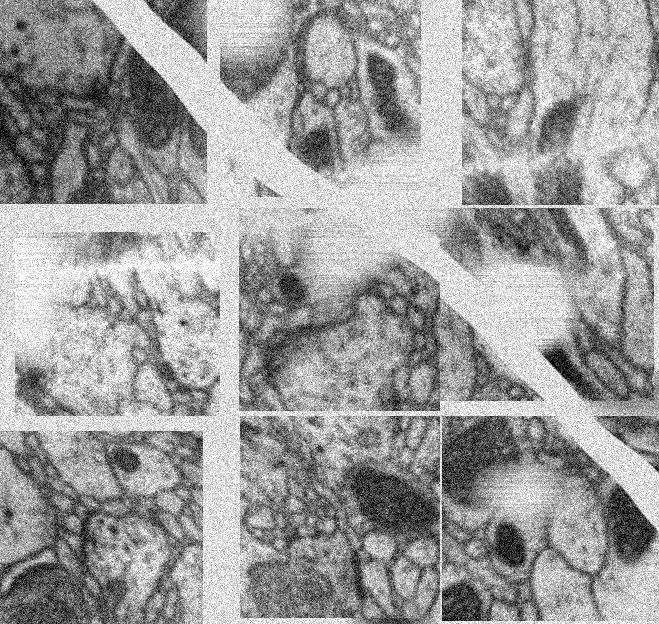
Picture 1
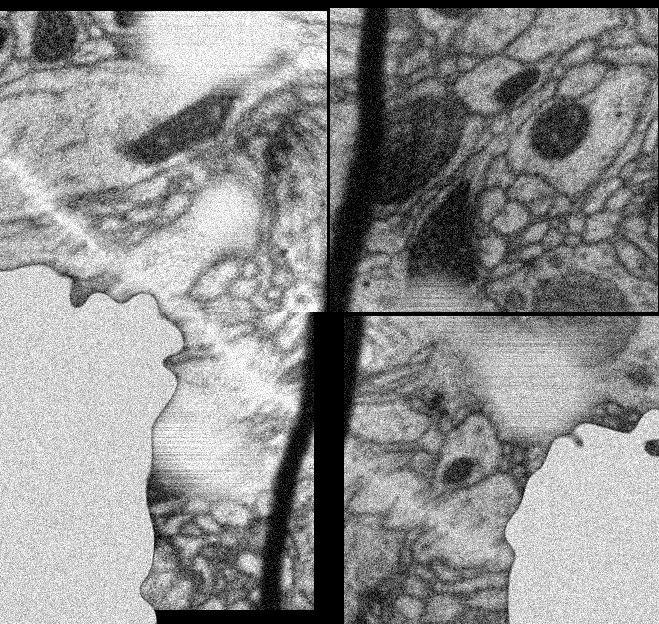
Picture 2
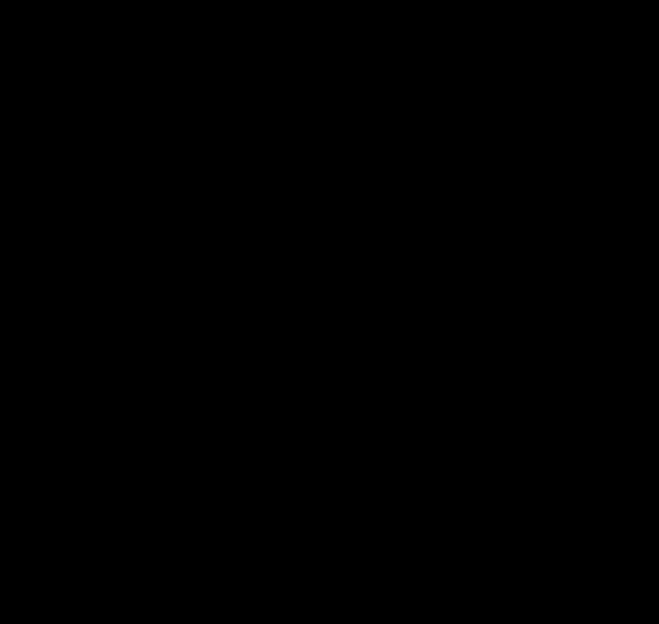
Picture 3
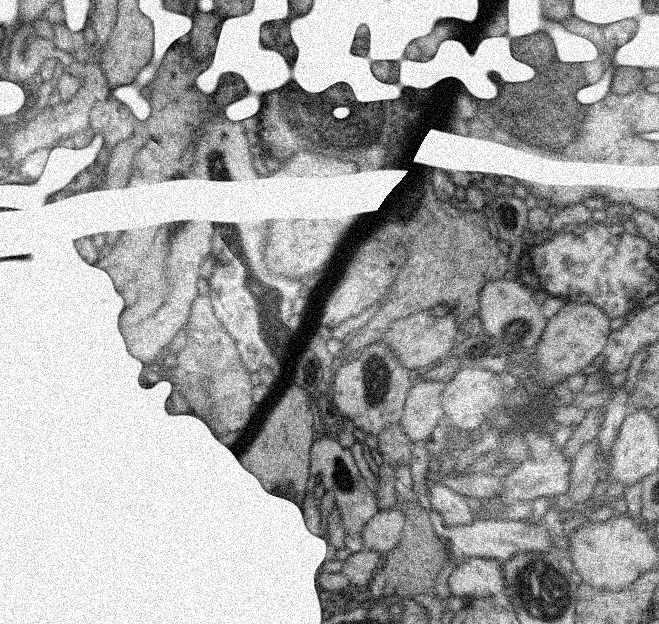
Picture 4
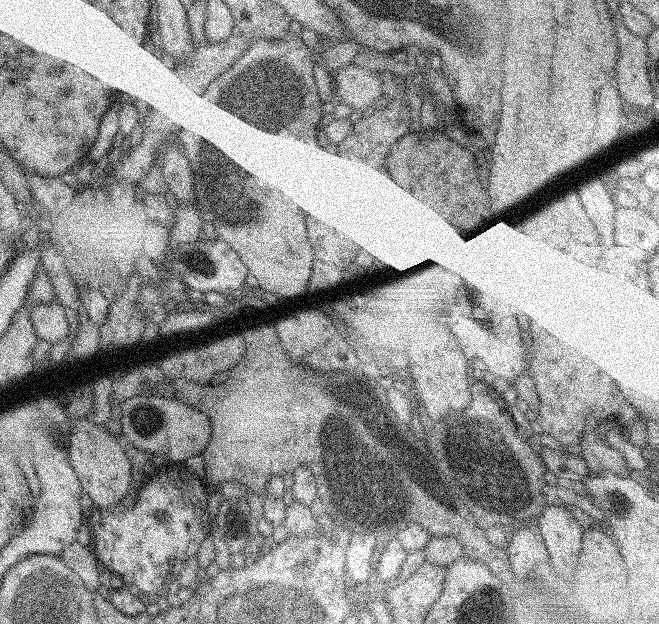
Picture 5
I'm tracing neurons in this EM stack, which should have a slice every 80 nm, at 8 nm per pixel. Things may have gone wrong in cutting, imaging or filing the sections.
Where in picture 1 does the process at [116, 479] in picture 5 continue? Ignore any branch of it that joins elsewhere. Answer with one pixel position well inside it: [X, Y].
[75, 452]

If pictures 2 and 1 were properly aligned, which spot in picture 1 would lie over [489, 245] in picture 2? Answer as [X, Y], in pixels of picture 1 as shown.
[384, 548]

